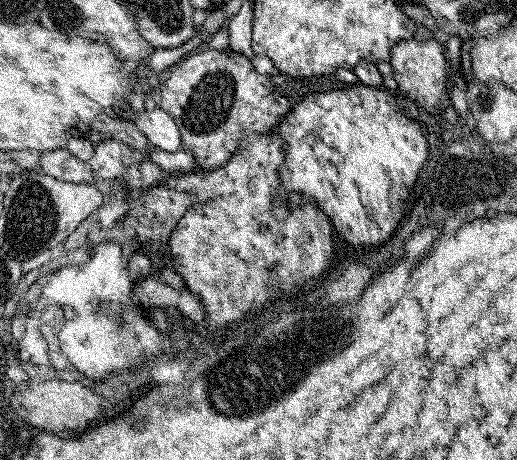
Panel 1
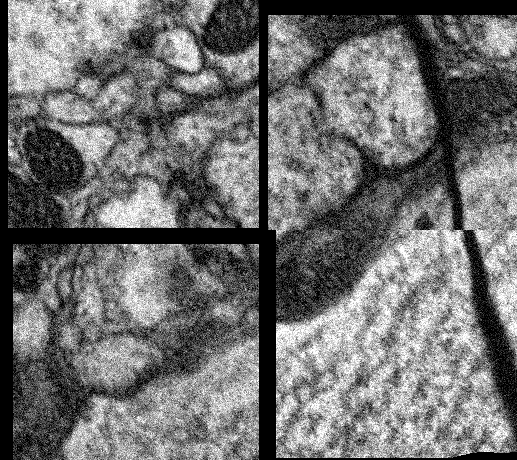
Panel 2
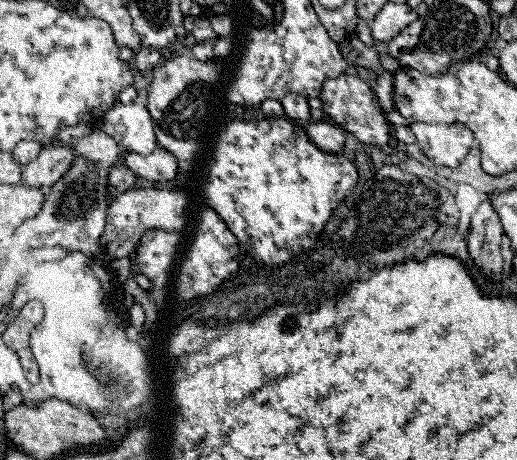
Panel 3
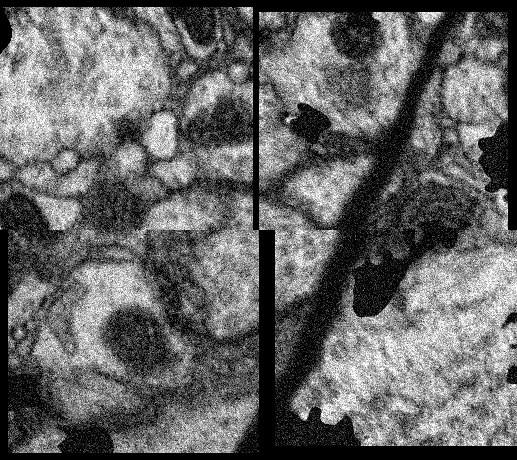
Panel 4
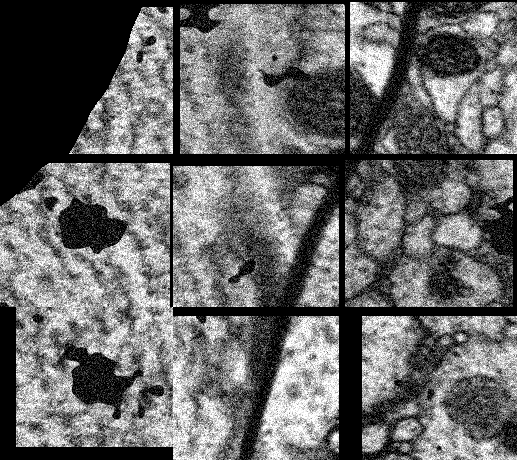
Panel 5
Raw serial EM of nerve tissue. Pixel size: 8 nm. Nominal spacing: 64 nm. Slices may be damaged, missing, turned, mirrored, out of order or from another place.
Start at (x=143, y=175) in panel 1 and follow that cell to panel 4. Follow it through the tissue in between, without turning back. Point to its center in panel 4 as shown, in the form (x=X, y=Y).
(x=150, y=190)

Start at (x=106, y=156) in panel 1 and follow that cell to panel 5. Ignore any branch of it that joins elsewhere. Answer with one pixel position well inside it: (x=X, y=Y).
(x=468, y=117)

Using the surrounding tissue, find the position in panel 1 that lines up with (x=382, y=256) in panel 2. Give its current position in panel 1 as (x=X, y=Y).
(x=331, y=360)

